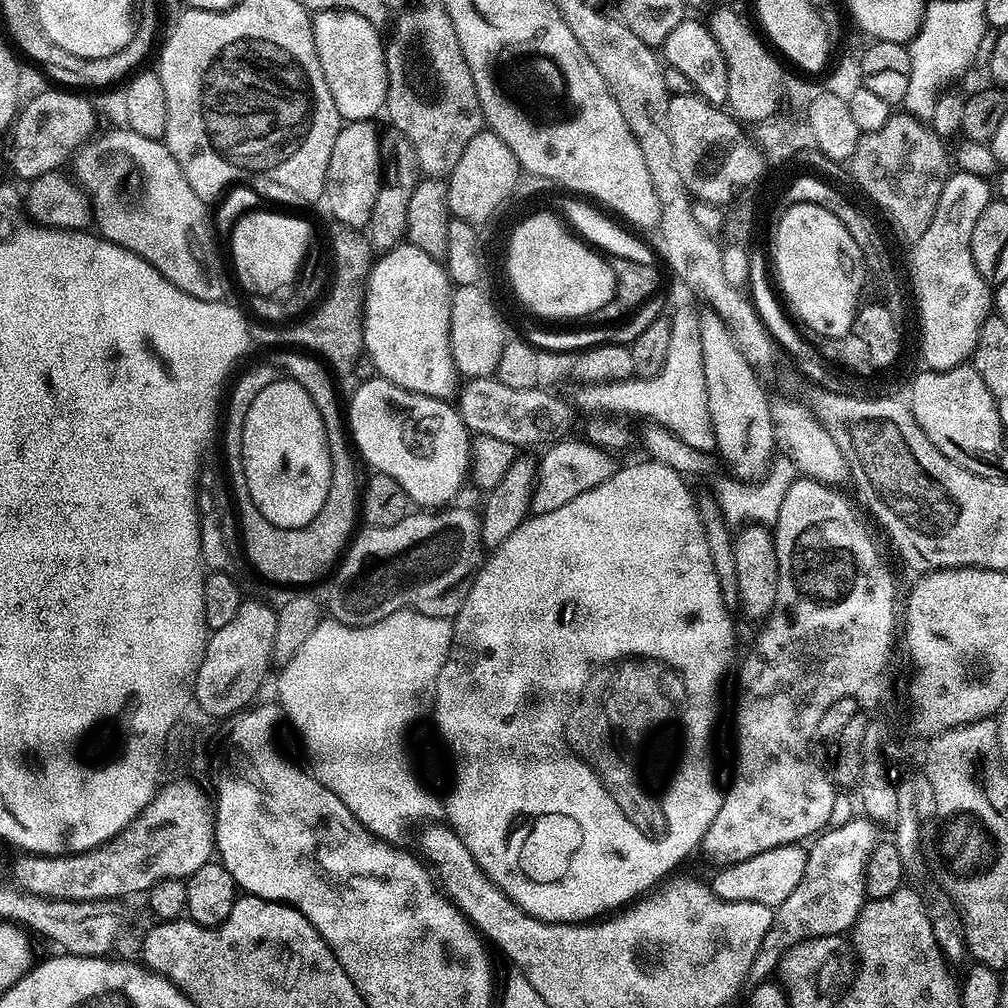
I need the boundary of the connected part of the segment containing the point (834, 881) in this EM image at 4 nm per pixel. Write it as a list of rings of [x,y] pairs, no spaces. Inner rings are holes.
[[[853,818],[819,833],[808,848],[806,874],[794,886],[790,898],[777,904],[772,913],[770,930],[762,938],[758,954],[748,971],[756,982],[764,982],[777,971],[780,959],[788,951],[819,936],[839,936],[853,927],[866,903],[866,872],[868,860],[878,845],[877,825],[867,818]]]

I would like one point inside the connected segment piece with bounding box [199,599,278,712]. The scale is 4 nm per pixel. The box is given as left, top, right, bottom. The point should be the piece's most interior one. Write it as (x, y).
(243, 648)

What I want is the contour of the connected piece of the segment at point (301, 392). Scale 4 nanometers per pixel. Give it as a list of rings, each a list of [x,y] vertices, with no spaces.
[[[281,378],[272,385],[266,386],[264,390],[251,403],[250,408],[246,409],[246,422],[242,426],[242,466],[246,470],[246,490],[250,490],[250,498],[254,498],[254,506],[274,522],[274,526],[279,528],[301,528],[306,526],[322,510],[322,502],[326,502],[326,494],[330,490],[330,474],[332,473],[332,459],[328,449],[328,435],[322,422],[322,414],[318,406],[314,406],[312,396],[306,394],[306,390],[296,381],[287,378]]]

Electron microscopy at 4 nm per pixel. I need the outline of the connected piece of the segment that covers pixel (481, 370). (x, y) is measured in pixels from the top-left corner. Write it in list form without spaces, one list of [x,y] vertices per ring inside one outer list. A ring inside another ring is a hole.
[[[479,283],[453,287],[450,302],[450,350],[456,371],[461,377],[492,376],[506,339],[504,324],[492,300]]]

